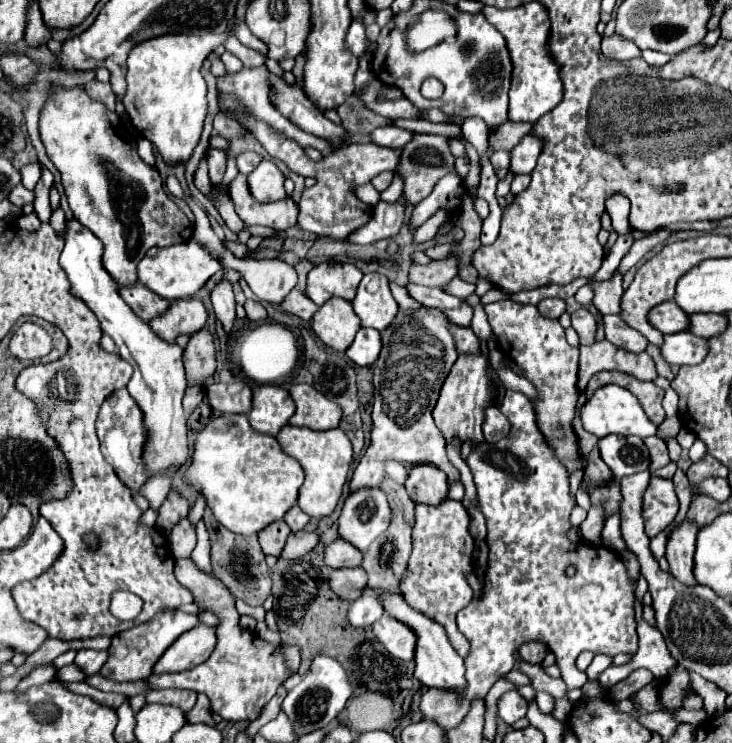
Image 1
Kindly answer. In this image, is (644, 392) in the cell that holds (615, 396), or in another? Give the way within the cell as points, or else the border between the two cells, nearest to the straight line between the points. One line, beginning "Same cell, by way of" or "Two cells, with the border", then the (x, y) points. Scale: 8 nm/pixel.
Two cells, with the border (588, 397), (597, 388), (604, 385), (619, 385), (624, 389), (628, 389), (630, 393), (636, 396), (648, 419), (657, 426)

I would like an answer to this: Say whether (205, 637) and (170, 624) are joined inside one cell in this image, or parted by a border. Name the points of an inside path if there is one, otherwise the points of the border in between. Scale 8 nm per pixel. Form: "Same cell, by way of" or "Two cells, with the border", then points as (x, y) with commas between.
Two cells, with the border (153, 674), (152, 669), (156, 661), (164, 654), (164, 651), (180, 635), (183, 635), (186, 631), (193, 629), (199, 624)

